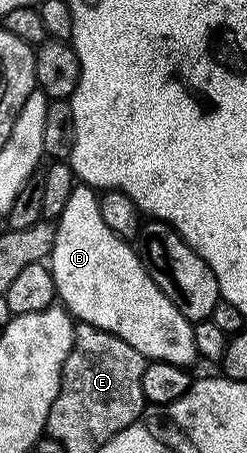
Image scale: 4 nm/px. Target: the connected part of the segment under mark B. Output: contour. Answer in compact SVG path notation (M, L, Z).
M77 184L74 192L70 192L70 200L66 200L66 208L62 208L54 223L56 235L50 255L50 269L54 276L57 299L73 319L97 326L126 340L126 344L133 346L145 359L191 367L191 362L198 358L194 348L193 323L182 316L182 312L178 312L178 308L170 304L162 288L158 288L158 284L150 280L135 249L125 239L110 232L110 228L106 228L106 220L102 220L100 215L100 194L93 187Z

